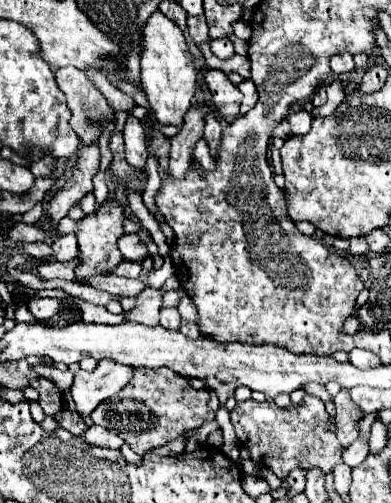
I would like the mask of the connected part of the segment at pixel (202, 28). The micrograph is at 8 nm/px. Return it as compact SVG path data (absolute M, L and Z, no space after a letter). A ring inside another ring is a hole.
M190 16L188 18L188 32L190 32L190 36L192 36L192 40L194 40L196 46L200 46L200 44L204 44L204 42L210 40L210 36L208 36L208 24L206 24L204 16Z

